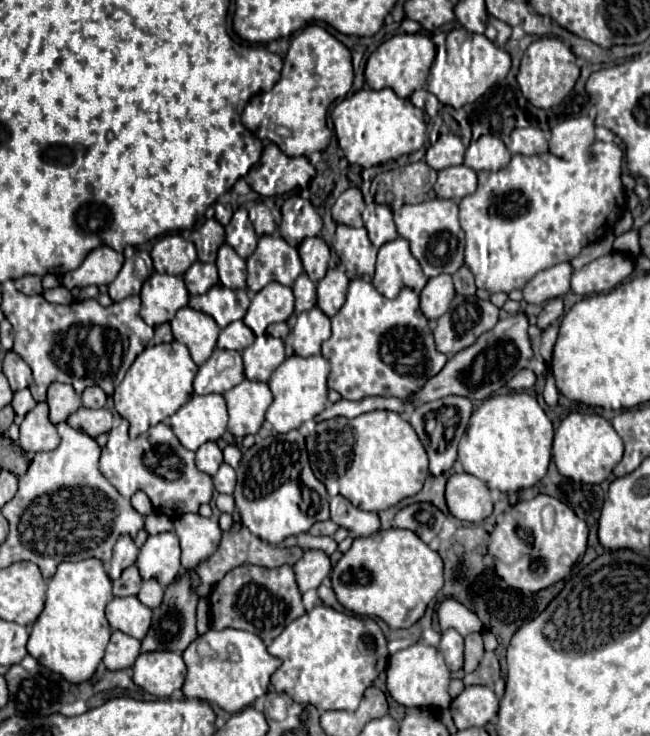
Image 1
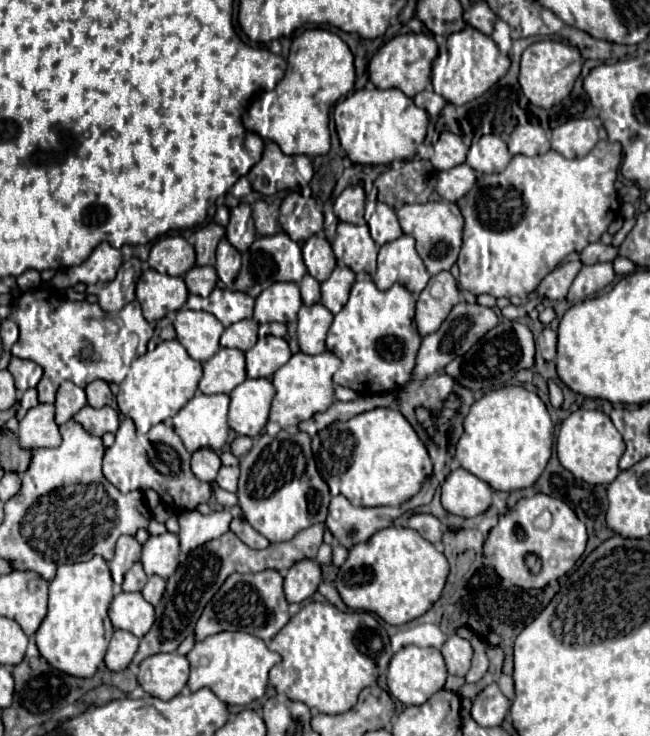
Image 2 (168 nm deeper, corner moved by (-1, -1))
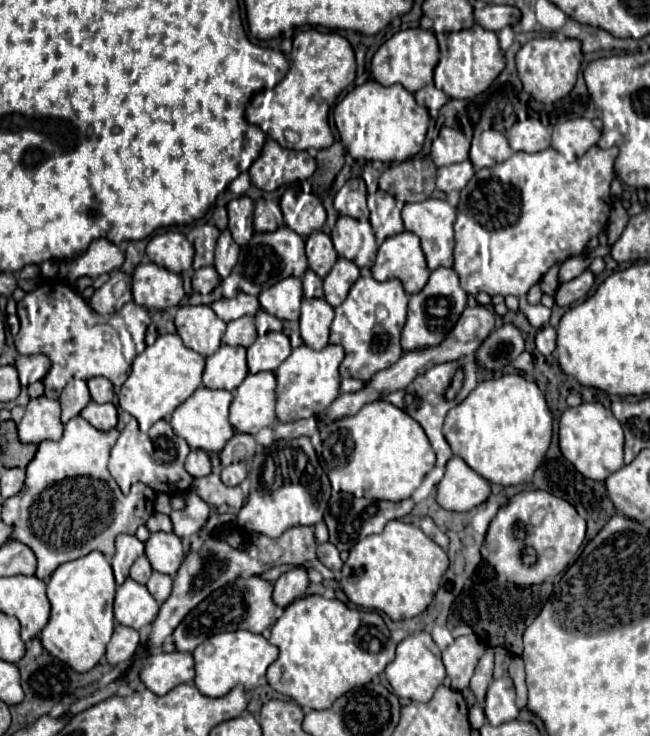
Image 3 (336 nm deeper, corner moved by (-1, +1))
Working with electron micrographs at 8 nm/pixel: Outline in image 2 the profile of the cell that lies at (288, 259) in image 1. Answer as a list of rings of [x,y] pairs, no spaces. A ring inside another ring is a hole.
[[[278,232],[274,236],[258,236],[252,242],[252,246],[246,252],[242,252],[242,268],[230,288],[246,292],[252,298],[256,298],[274,282],[300,282],[304,274],[306,274],[306,264],[302,260],[300,244],[290,240],[286,232]]]

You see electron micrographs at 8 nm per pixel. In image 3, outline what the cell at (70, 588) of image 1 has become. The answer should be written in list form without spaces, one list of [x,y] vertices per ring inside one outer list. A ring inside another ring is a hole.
[[[90,552],[84,558],[66,562],[56,568],[52,580],[48,582],[48,600],[52,604],[50,620],[40,632],[42,646],[64,664],[70,664],[76,672],[92,670],[106,652],[114,630],[112,602],[114,602],[116,582],[110,562],[102,552]]]

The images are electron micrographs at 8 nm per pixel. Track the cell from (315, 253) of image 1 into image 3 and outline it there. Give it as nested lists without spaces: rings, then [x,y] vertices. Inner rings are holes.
[[[314,232],[308,236],[306,256],[308,256],[310,270],[314,270],[320,278],[324,278],[338,260],[338,254],[334,252],[330,236],[324,232]]]

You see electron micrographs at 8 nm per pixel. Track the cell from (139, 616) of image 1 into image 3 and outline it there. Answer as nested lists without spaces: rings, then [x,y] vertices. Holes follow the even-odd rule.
[[[132,578],[126,584],[116,588],[114,600],[114,618],[116,622],[130,626],[134,630],[144,630],[158,614],[158,602],[150,596],[150,592],[134,582]]]

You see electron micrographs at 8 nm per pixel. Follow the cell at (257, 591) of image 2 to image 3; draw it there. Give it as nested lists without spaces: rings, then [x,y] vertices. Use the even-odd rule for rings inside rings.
[[[250,576],[250,578],[238,578],[232,584],[226,584],[224,588],[212,592],[174,630],[172,638],[176,642],[176,648],[192,652],[206,638],[220,632],[248,630],[252,634],[262,634],[266,628],[274,624],[274,612],[278,608],[272,600],[272,590],[274,590],[272,582],[262,580],[260,576]]]

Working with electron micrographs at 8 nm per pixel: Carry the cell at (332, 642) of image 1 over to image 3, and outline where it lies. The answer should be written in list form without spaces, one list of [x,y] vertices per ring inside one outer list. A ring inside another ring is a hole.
[[[324,596],[294,600],[274,622],[270,644],[278,646],[280,656],[268,668],[268,684],[310,710],[326,710],[350,688],[368,684],[394,660],[396,650],[378,612],[352,610]]]

